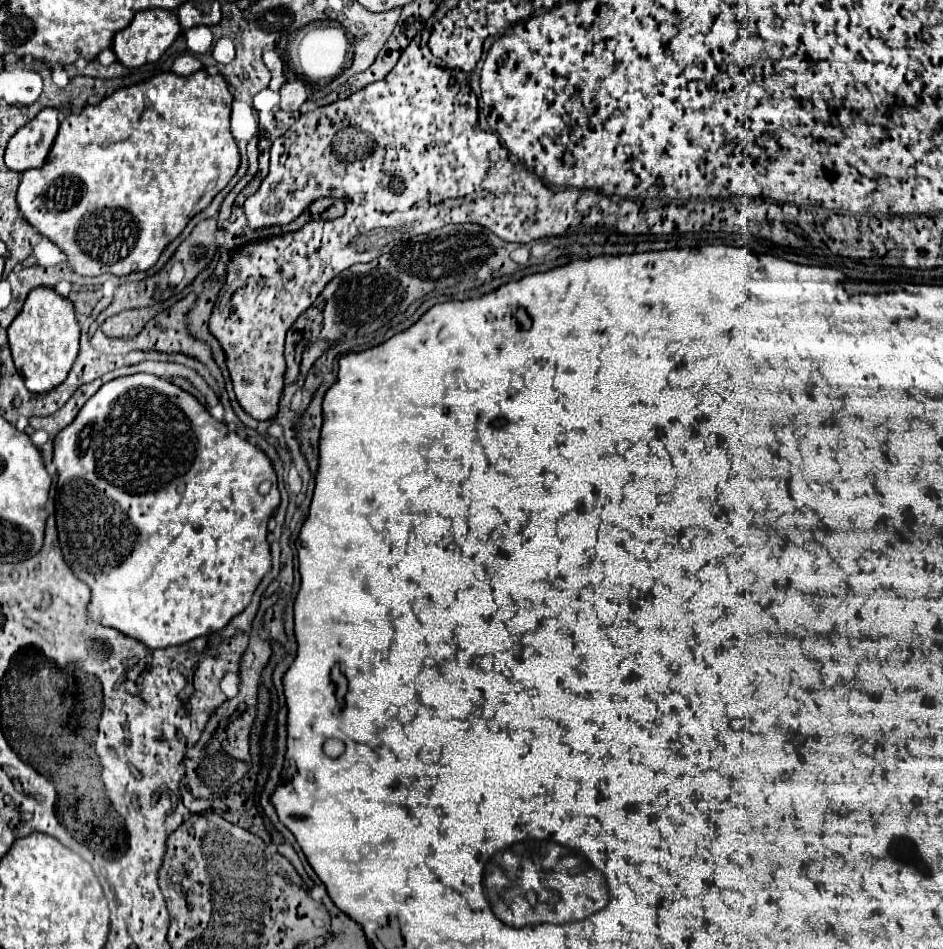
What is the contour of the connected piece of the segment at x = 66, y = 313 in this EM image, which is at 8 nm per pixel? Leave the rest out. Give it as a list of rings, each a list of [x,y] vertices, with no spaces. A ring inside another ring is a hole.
[[[37,287],[29,293],[21,313],[9,325],[9,347],[17,371],[25,377],[25,385],[33,393],[47,393],[61,385],[79,353],[79,323],[73,303],[57,295],[51,287]]]

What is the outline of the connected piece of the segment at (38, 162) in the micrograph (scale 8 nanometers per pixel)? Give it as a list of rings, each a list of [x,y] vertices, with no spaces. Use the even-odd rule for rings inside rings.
[[[57,109],[39,111],[35,119],[23,125],[9,139],[5,151],[5,165],[19,173],[41,167],[57,137],[57,129],[59,129],[59,111]]]

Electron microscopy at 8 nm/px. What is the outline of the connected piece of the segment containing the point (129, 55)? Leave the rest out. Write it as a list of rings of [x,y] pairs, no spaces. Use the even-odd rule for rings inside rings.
[[[165,9],[139,11],[133,17],[131,25],[115,35],[113,51],[125,67],[141,67],[145,63],[157,61],[169,49],[169,45],[177,39],[179,33],[181,33],[181,25],[177,25],[177,13],[175,11],[165,11]]]

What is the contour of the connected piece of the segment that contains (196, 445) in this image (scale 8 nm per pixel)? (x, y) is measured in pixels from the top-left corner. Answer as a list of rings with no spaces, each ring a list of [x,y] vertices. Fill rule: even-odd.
[[[135,373],[127,377],[113,379],[105,383],[79,411],[77,419],[67,425],[55,437],[55,451],[53,451],[53,465],[57,467],[57,529],[59,541],[65,555],[65,561],[73,569],[73,573],[91,587],[91,603],[89,603],[89,617],[101,625],[119,629],[121,633],[145,643],[149,649],[171,647],[189,643],[195,637],[209,635],[213,631],[223,629],[237,613],[241,613],[269,567],[249,567],[249,565],[271,565],[271,553],[267,543],[267,521],[271,519],[273,511],[279,507],[280,492],[277,491],[277,475],[273,469],[271,459],[247,439],[231,433],[223,421],[211,417],[205,405],[201,405],[191,393],[183,391],[171,381],[165,381],[157,375],[149,373]],[[269,479],[271,490],[267,495],[257,491],[259,483]]]

